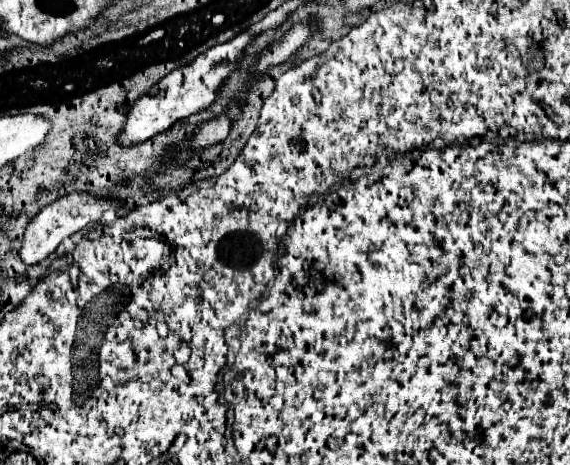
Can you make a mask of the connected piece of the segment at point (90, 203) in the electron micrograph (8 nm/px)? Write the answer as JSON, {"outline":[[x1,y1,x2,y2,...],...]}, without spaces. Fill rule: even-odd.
{"outline":[[71,193,61,197,59,201,47,205,41,209,41,213,35,217,35,221,31,221,31,225,25,231,25,239,23,239,23,247,21,247,21,259,27,265,35,265,37,261,43,261,45,257,49,257,63,239,71,237,73,233,77,233,79,229,87,227,89,223,95,223,105,211,117,211,119,203,117,201,107,201,103,197,93,197,89,193]]}

